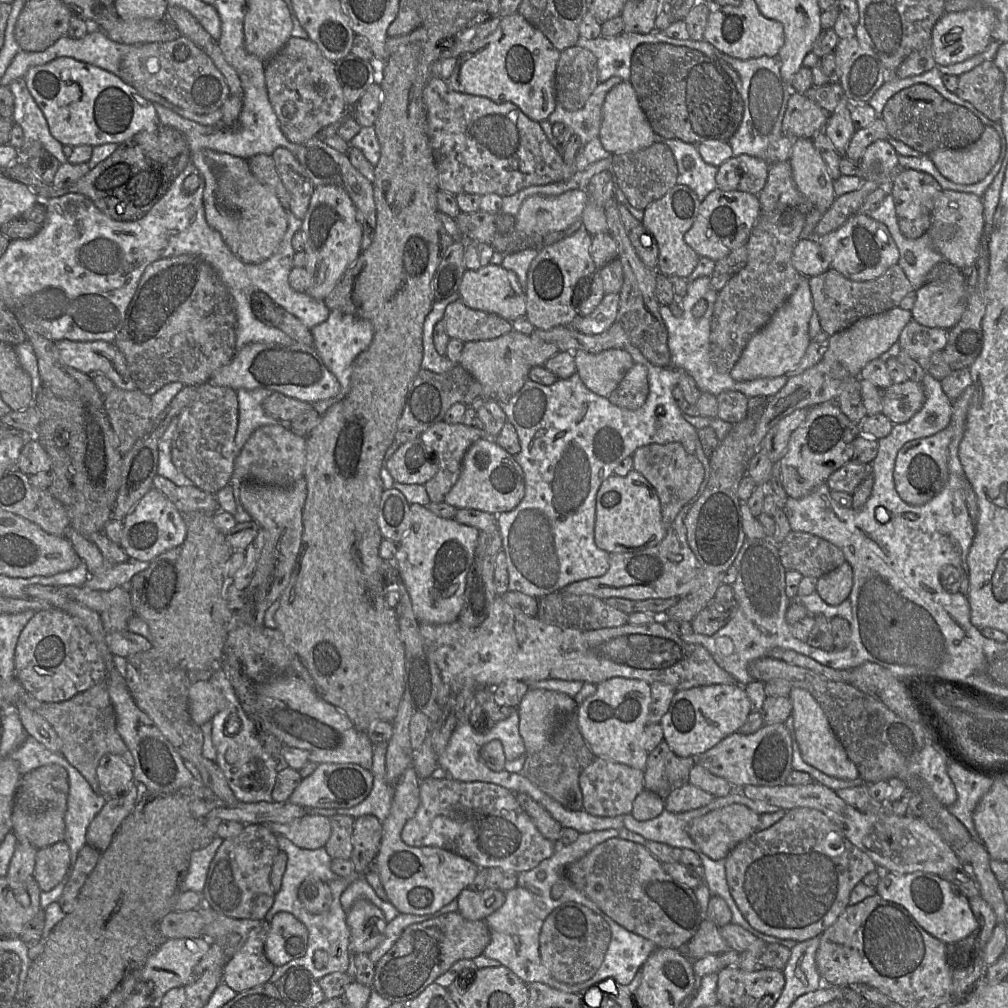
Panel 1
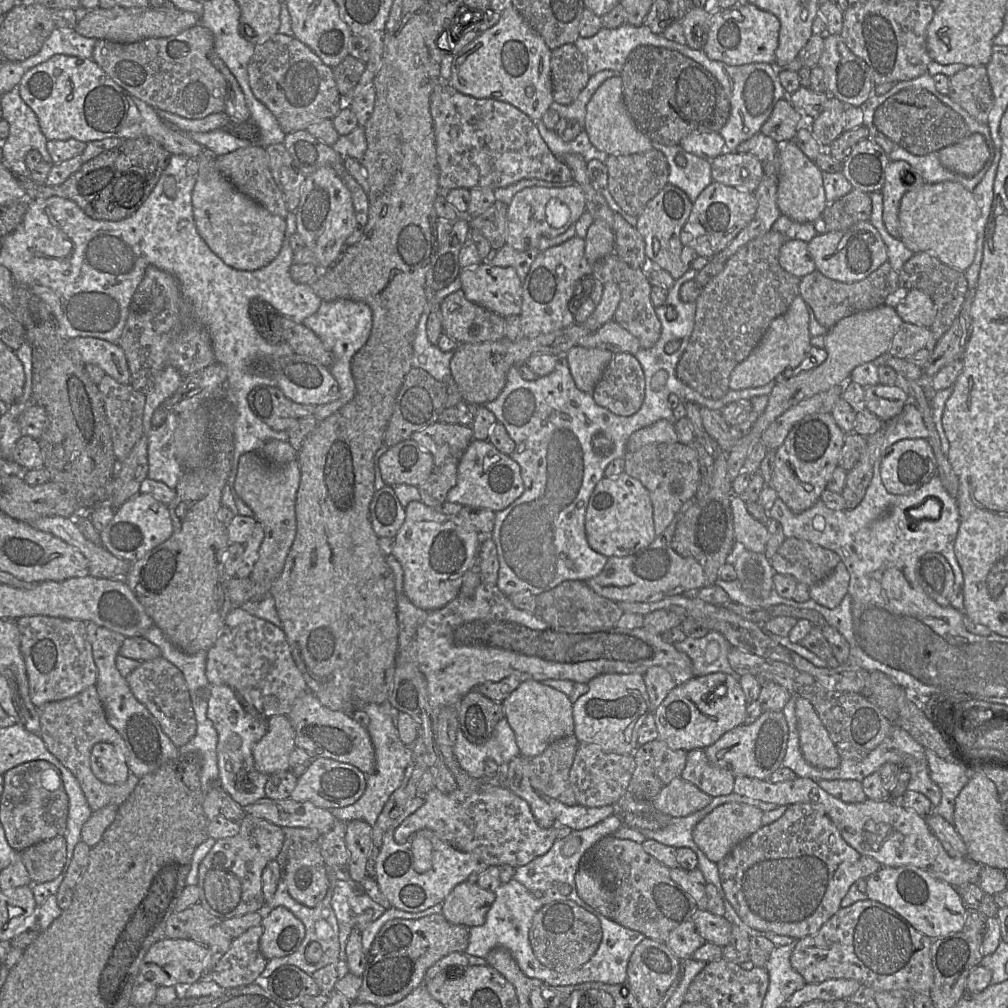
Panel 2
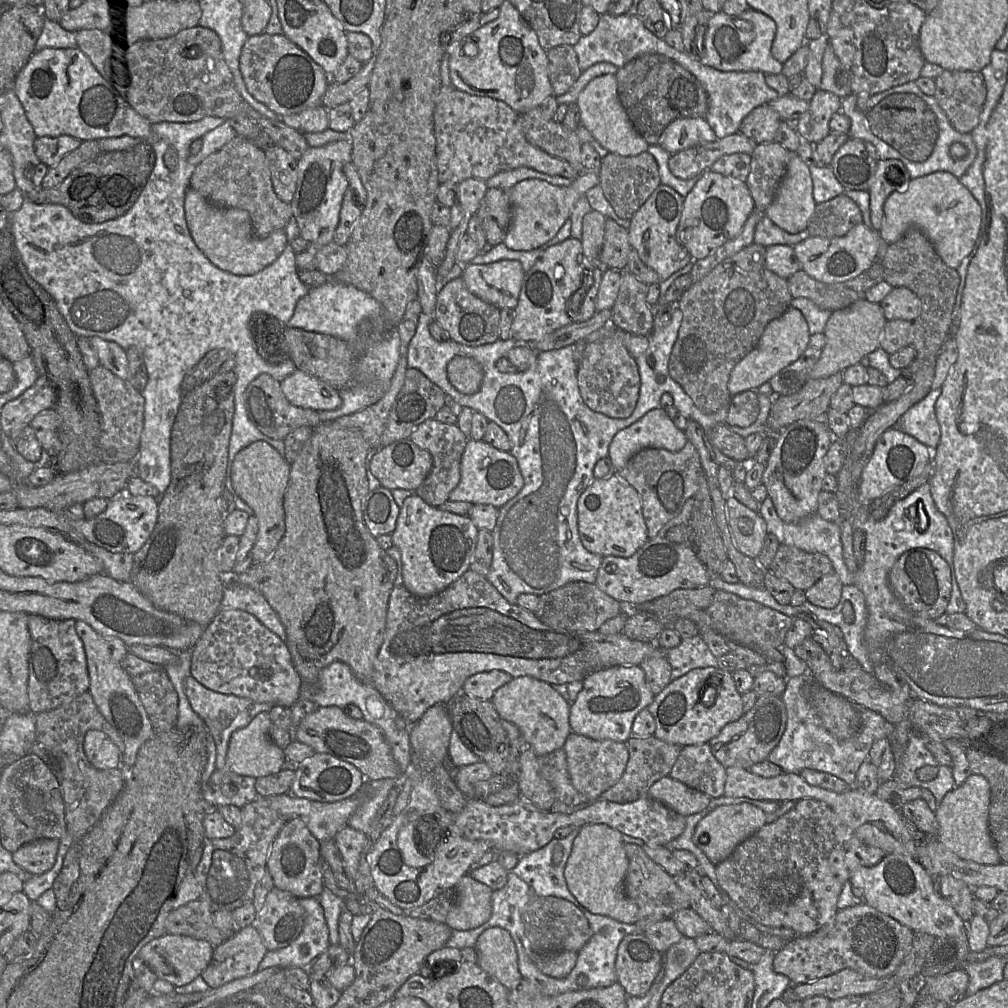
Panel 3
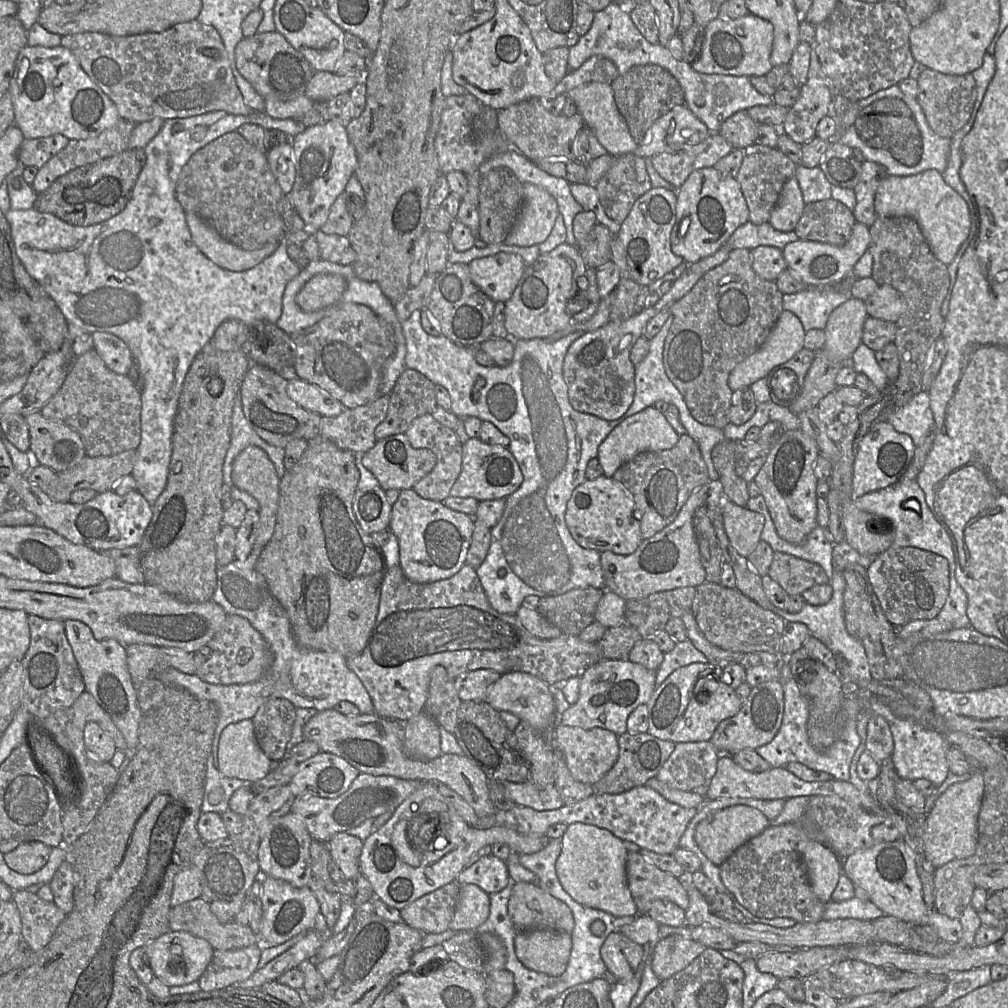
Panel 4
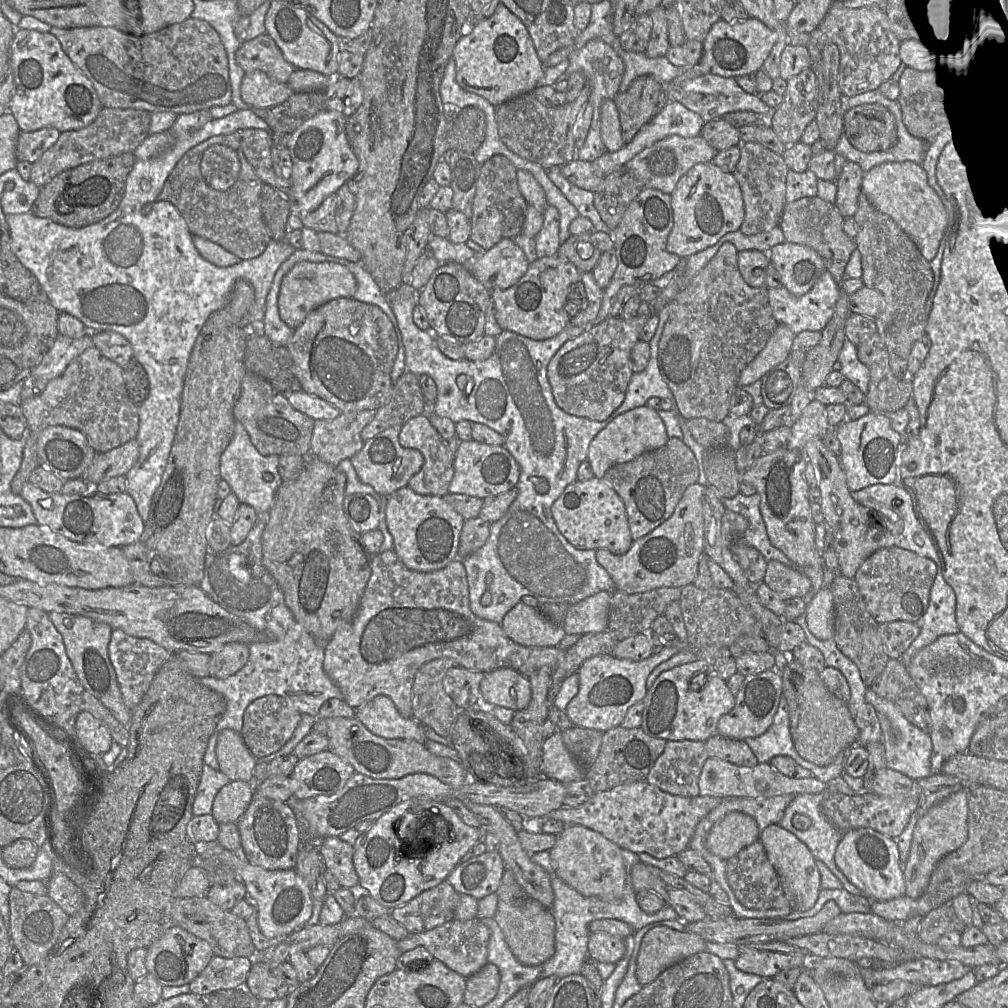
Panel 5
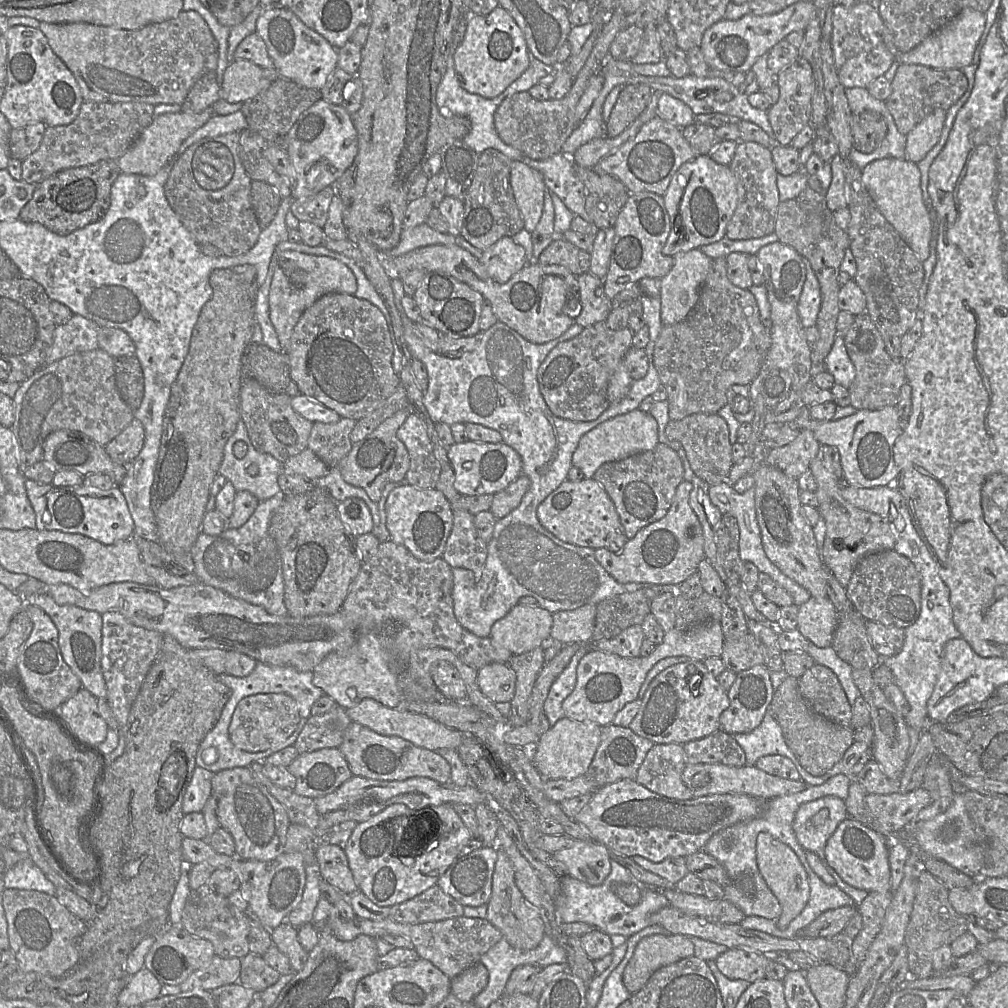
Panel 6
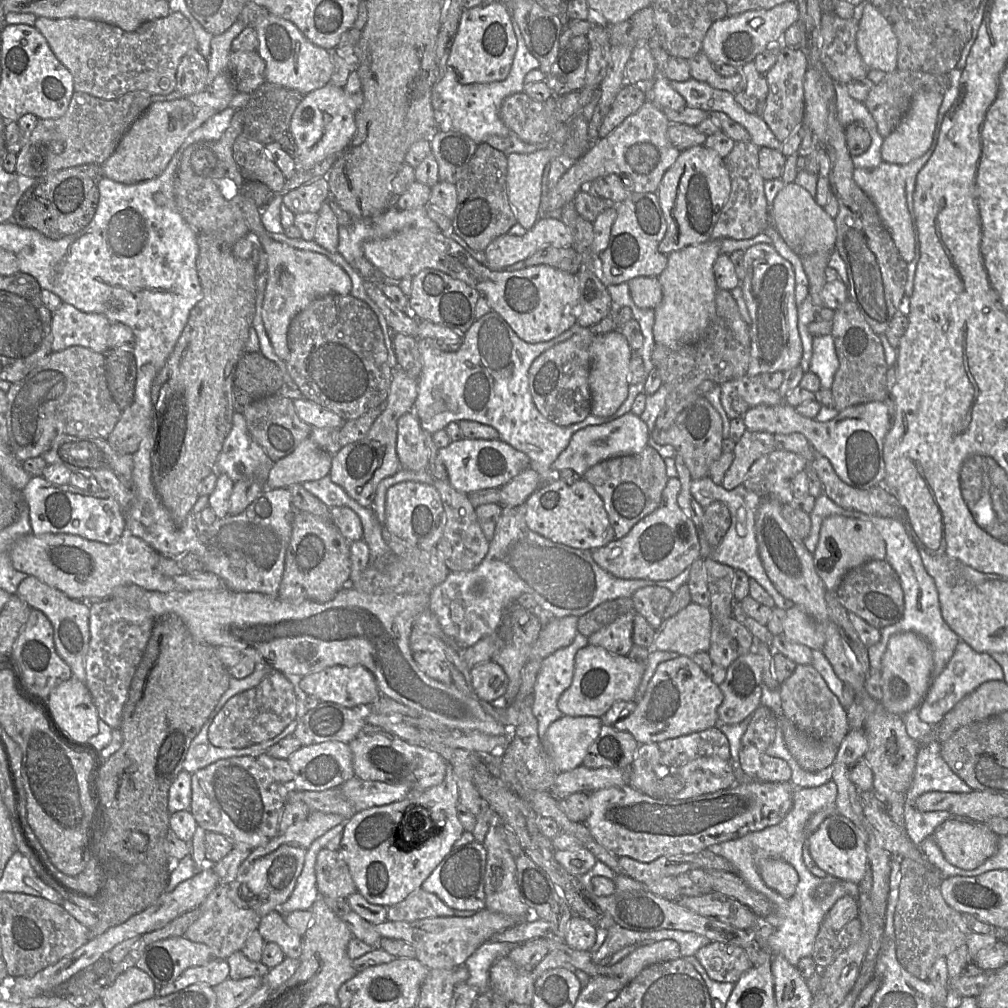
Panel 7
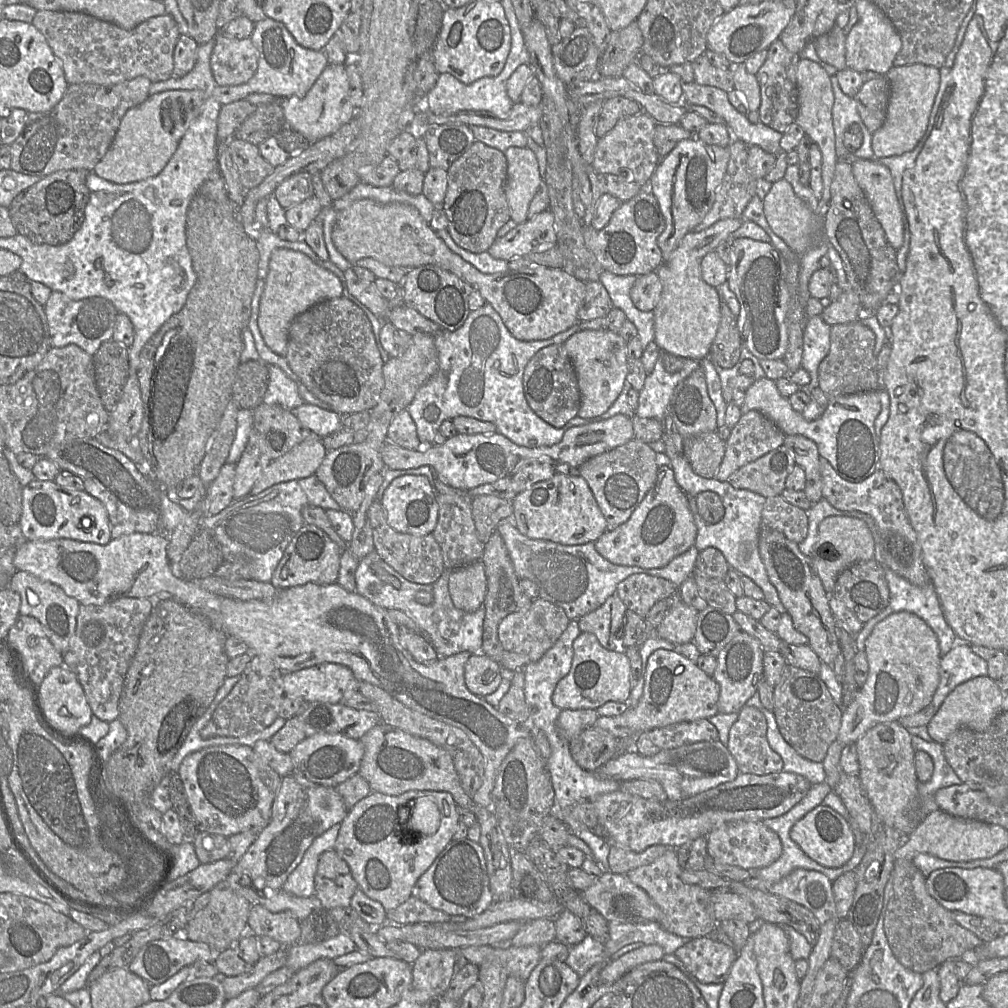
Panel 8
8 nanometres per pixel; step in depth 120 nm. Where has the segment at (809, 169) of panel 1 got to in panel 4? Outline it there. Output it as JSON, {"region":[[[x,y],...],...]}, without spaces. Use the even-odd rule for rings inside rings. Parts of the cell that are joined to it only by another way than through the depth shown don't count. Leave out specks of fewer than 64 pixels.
{"region":[[[793,176],[784,184],[768,223],[781,232],[794,231],[804,206],[799,183]]]}

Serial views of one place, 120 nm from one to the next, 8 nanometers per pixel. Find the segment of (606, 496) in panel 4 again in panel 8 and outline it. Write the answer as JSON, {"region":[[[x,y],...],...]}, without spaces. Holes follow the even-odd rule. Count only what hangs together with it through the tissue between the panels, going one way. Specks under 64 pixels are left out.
{"region":[[[559,473],[518,493],[512,500],[511,519],[522,535],[563,545],[595,542],[607,531],[606,520],[585,479]]]}

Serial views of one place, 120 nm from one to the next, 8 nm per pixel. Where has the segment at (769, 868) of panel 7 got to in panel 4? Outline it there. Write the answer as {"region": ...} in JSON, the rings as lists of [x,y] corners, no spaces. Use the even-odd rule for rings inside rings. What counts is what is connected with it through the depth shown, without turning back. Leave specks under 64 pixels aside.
{"region":[[[810,838],[798,843],[798,852],[813,892],[823,903],[831,901],[843,872],[843,861],[826,845]]]}

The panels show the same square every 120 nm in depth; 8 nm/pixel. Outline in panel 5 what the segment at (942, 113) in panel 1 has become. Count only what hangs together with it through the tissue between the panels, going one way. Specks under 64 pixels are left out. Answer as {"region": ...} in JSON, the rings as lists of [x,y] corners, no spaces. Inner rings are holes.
{"region":[[[877,103],[848,109],[844,115],[844,133],[863,152],[888,151],[898,141],[894,115]]]}

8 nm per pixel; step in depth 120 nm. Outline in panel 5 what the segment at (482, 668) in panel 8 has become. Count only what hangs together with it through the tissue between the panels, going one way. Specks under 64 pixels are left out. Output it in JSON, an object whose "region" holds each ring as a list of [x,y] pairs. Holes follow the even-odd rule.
{"region":[[[499,668],[484,674],[480,683],[481,703],[514,711],[528,707],[532,692],[529,678],[511,668]]]}

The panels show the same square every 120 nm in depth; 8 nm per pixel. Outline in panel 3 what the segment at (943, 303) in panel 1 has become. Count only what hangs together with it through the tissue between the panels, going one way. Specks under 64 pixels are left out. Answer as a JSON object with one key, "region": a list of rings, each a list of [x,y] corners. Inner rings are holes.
{"region":[[[894,287],[879,304],[887,321],[913,321],[921,312],[919,297],[905,287]]]}

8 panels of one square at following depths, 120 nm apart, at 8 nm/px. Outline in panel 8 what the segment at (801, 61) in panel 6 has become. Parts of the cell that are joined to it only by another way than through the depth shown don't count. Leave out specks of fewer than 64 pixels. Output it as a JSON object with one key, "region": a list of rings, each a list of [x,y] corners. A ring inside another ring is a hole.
{"region":[[[777,39],[767,48],[767,58],[755,74],[761,92],[761,104],[758,109],[760,120],[782,134],[791,124],[795,123],[799,113],[796,71],[800,59],[800,54],[790,52],[782,41]]]}

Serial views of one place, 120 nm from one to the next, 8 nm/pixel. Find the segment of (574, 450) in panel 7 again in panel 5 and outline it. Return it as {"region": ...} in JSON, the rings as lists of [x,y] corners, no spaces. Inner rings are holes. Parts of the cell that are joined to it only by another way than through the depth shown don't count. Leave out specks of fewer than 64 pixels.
{"region":[[[646,405],[636,407],[618,415],[592,439],[587,461],[594,477],[602,479],[613,465],[631,461],[644,452],[655,450],[665,445],[668,439],[665,424],[658,412]]]}

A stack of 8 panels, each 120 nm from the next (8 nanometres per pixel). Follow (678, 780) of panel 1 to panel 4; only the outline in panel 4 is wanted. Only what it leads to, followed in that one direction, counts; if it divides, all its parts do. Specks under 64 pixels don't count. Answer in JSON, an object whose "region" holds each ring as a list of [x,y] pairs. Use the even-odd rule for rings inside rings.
{"region":[[[648,732],[618,735],[619,756],[613,767],[596,783],[592,785],[594,794],[620,794],[632,788],[644,786],[657,773],[674,750],[675,743],[661,740]]]}

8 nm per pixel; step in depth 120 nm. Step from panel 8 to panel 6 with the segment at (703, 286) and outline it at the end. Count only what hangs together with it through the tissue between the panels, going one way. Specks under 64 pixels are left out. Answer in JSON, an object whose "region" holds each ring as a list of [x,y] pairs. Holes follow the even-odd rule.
{"region":[[[699,248],[673,257],[673,267],[661,278],[662,326],[680,322],[689,314],[713,264]]]}

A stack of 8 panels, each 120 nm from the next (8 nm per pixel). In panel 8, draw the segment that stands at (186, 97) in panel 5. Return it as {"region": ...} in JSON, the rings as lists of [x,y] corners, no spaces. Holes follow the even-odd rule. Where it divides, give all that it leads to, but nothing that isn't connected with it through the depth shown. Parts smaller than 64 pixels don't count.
{"region":[[[39,10],[33,18],[32,25],[43,34],[54,55],[62,61],[69,85],[92,83],[113,86],[138,76],[145,76],[154,83],[172,77],[174,49],[181,33],[177,22],[169,14],[152,17],[133,29],[125,30],[84,12]]]}

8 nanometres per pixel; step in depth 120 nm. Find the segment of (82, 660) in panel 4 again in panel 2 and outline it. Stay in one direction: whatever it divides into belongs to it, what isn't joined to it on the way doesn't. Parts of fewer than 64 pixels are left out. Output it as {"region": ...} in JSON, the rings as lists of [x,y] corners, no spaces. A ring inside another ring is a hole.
{"region":[[[85,622],[88,639],[92,646],[94,663],[97,668],[96,688],[109,723],[123,738],[127,749],[126,760],[129,771],[136,779],[153,773],[159,768],[180,760],[179,749],[162,731],[157,720],[133,695],[126,678],[116,667],[116,657],[125,637],[117,632],[99,626],[94,622]]]}

